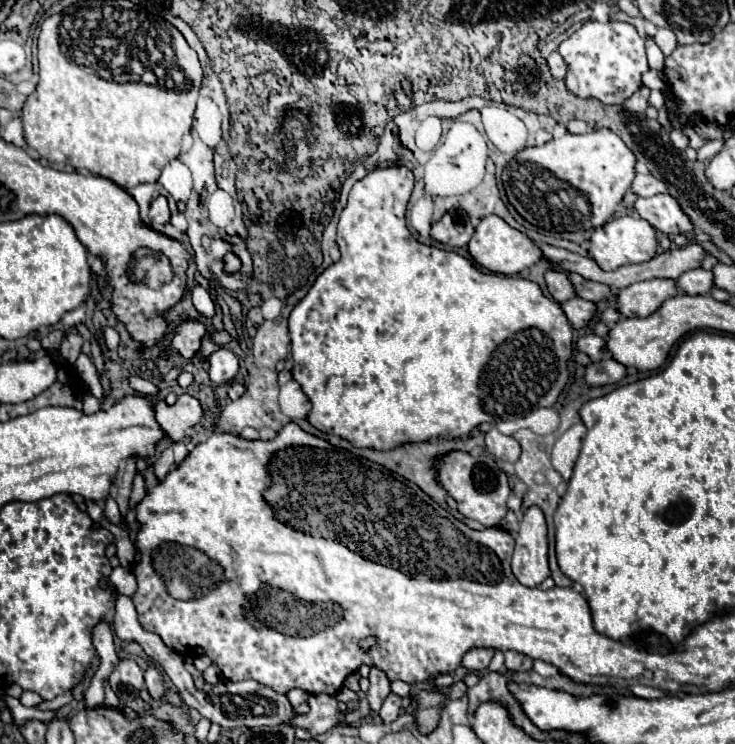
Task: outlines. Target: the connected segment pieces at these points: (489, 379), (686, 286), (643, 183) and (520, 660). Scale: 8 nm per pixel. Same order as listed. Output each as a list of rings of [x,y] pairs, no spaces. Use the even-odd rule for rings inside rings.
[[[384,167],[384,169],[374,169],[370,171],[364,179],[360,179],[352,191],[350,191],[350,197],[348,197],[348,205],[344,207],[342,215],[340,215],[340,221],[338,221],[338,247],[340,247],[340,261],[336,261],[334,265],[326,267],[314,281],[312,289],[306,293],[306,297],[292,309],[290,317],[288,317],[288,325],[290,325],[290,339],[292,339],[292,357],[294,357],[294,367],[292,367],[292,375],[294,379],[302,385],[304,393],[308,395],[310,403],[312,403],[312,411],[308,415],[308,421],[322,433],[330,433],[330,435],[340,435],[348,441],[352,441],[356,447],[372,447],[372,449],[380,449],[380,451],[386,451],[386,449],[392,449],[396,445],[402,445],[402,443],[410,443],[410,441],[428,441],[430,437],[446,437],[448,433],[452,437],[462,437],[466,439],[468,433],[478,425],[478,423],[496,423],[498,415],[506,415],[506,419],[520,419],[524,417],[526,413],[530,413],[534,407],[550,407],[556,403],[558,395],[562,393],[562,389],[566,387],[568,379],[570,379],[570,371],[568,371],[568,359],[572,357],[572,351],[574,351],[574,337],[572,337],[572,327],[568,327],[568,317],[564,315],[564,311],[560,309],[560,305],[548,297],[544,297],[542,289],[530,281],[530,279],[522,279],[522,277],[506,277],[506,275],[498,275],[498,273],[482,273],[478,271],[478,267],[474,263],[470,263],[466,257],[454,253],[454,251],[444,251],[444,249],[438,249],[438,247],[432,247],[432,245],[424,245],[424,243],[418,243],[412,233],[408,231],[406,227],[406,203],[410,199],[410,193],[412,193],[412,187],[414,187],[414,175],[410,169],[406,167]]]
[[[692,269],[688,273],[682,273],[676,283],[688,295],[708,295],[710,289],[714,289],[712,271],[706,269]]]
[[[636,175],[634,177],[634,183],[632,183],[632,191],[636,193],[636,195],[640,195],[640,197],[652,197],[652,195],[658,195],[658,193],[666,193],[668,189],[666,189],[666,185],[660,181],[660,179],[656,179],[656,177],[652,177],[652,175]]]
[[[506,651],[506,667],[512,671],[530,671],[532,669],[532,659],[524,653],[518,651]]]

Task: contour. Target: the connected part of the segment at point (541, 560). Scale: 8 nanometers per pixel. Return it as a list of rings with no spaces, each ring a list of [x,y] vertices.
[[[536,505],[528,507],[520,521],[512,555],[512,573],[526,587],[538,587],[550,575],[546,521]]]

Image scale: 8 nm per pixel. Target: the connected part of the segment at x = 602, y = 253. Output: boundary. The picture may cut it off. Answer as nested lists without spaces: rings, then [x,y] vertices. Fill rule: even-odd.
[[[624,215],[624,217],[610,219],[600,229],[594,229],[588,253],[600,265],[600,269],[612,271],[612,269],[618,269],[622,265],[650,261],[656,255],[656,247],[658,247],[656,229],[652,225],[648,225],[648,221],[644,221],[638,215]]]

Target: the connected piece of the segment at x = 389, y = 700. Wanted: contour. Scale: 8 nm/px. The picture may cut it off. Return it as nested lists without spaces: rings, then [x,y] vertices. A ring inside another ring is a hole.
[[[390,693],[390,695],[384,699],[382,707],[380,707],[380,719],[382,719],[382,723],[392,723],[404,709],[410,707],[410,703],[412,703],[412,697],[410,697],[410,695],[400,697],[400,695]]]

